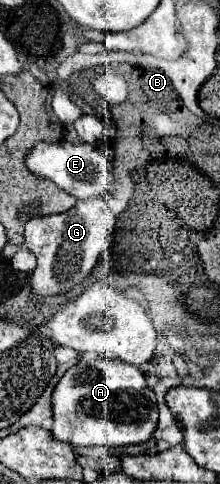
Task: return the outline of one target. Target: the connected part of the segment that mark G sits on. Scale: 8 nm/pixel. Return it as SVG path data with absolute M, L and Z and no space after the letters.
M107 194L89 198L87 202L77 202L63 214L31 218L25 226L25 244L37 256L37 268L31 276L35 296L45 298L67 294L77 282L81 284L107 248L113 226L115 216L107 206Z

